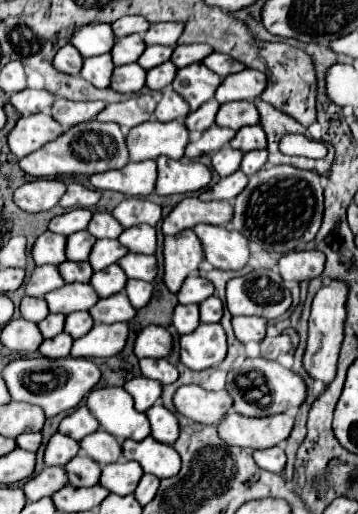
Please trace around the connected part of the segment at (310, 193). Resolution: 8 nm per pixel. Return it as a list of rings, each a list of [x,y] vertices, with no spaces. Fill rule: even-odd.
[[[289,165],[261,169],[249,177],[247,187],[235,197],[235,213],[227,229],[243,233],[265,251],[289,253],[315,239],[323,219],[323,175]]]

